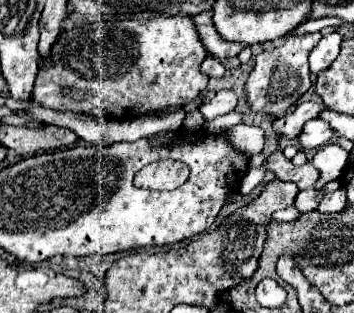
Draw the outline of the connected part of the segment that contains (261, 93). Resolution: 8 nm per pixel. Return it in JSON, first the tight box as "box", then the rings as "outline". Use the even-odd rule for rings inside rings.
{"box":[244,34,322,118],"outline":[[[304,34],[304,36],[288,36],[288,40],[280,46],[274,46],[270,50],[264,50],[262,54],[256,56],[254,70],[250,72],[246,86],[244,86],[244,96],[248,100],[248,106],[256,114],[270,114],[274,118],[284,116],[296,100],[310,88],[310,70],[308,70],[308,54],[310,50],[320,42],[322,34]]]}

